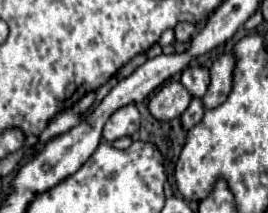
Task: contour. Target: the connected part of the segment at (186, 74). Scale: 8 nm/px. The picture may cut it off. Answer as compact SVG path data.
M190 65L182 71L180 83L188 89L192 97L204 97L208 89L208 69L200 65Z

